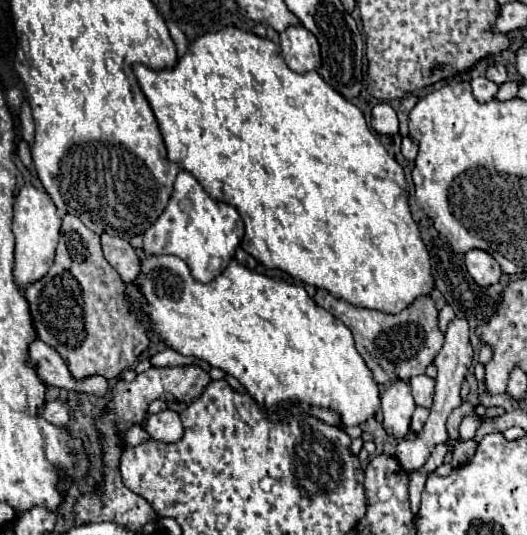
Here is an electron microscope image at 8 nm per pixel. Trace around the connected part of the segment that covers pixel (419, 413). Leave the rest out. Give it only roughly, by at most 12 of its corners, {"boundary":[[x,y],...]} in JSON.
{"boundary":[[416,407],[410,429],[418,435],[424,429],[430,409]]}

